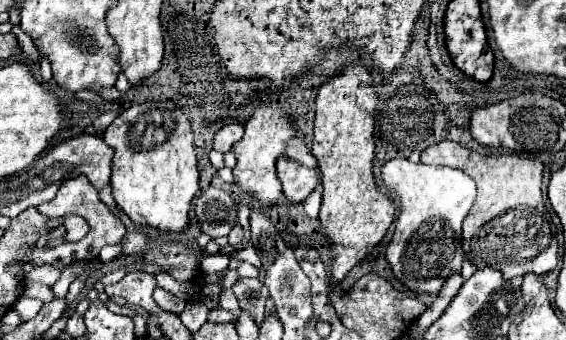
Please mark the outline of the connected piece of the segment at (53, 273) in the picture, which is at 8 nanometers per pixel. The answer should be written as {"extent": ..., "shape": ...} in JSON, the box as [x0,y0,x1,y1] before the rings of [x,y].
{"extent":[25,262,78,287],"shape":[[[73,262],[64,267],[54,267],[50,264],[45,264],[41,267],[34,268],[30,273],[25,276],[25,285],[30,284],[33,281],[38,281],[49,287],[52,287],[54,283],[59,279],[62,271],[68,267],[76,267],[78,263]]]}

